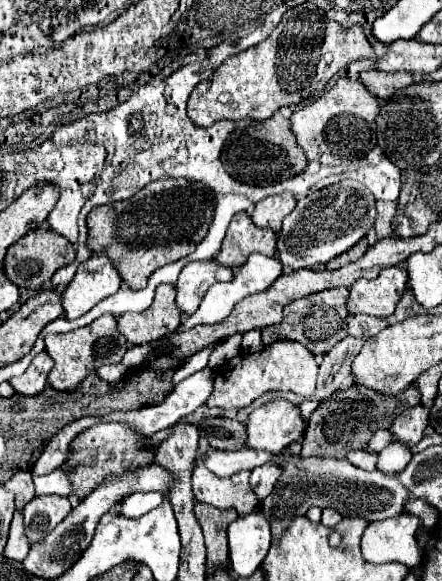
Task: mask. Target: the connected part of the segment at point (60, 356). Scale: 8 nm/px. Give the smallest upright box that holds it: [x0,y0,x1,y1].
[45,316,127,390]

